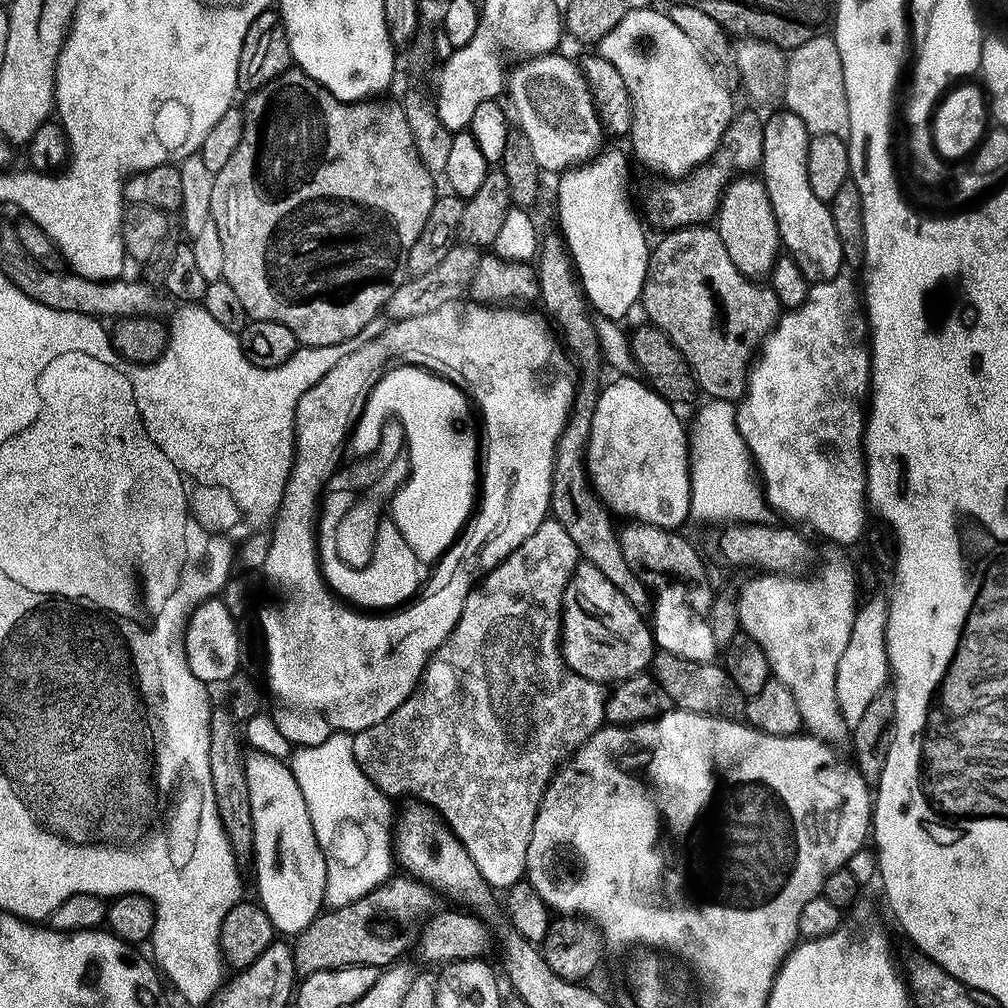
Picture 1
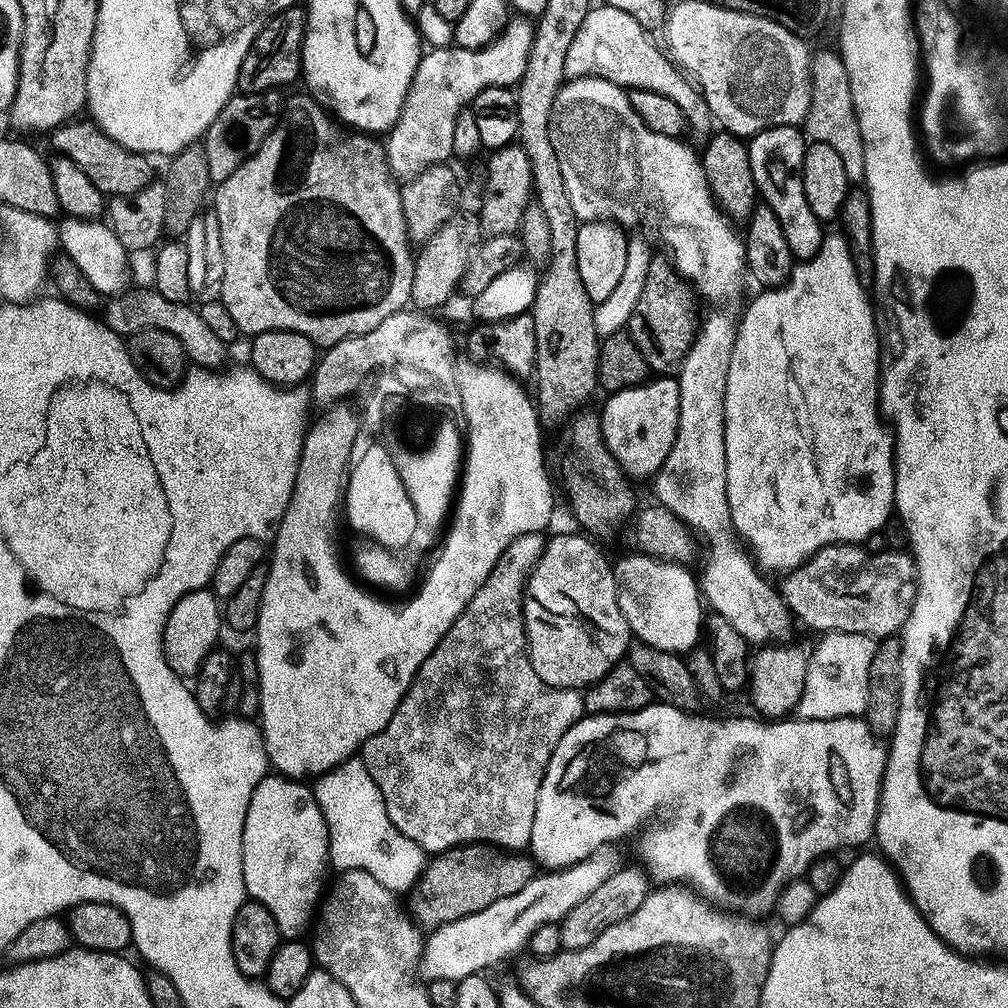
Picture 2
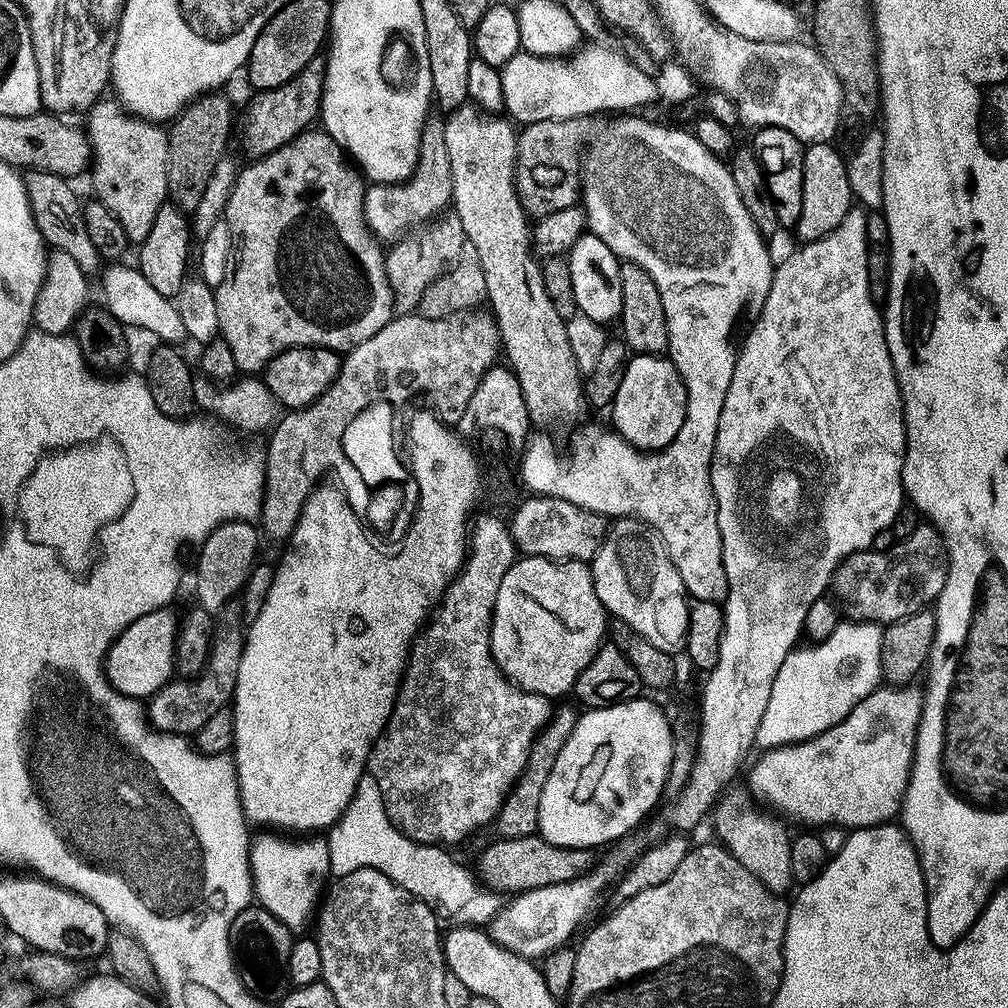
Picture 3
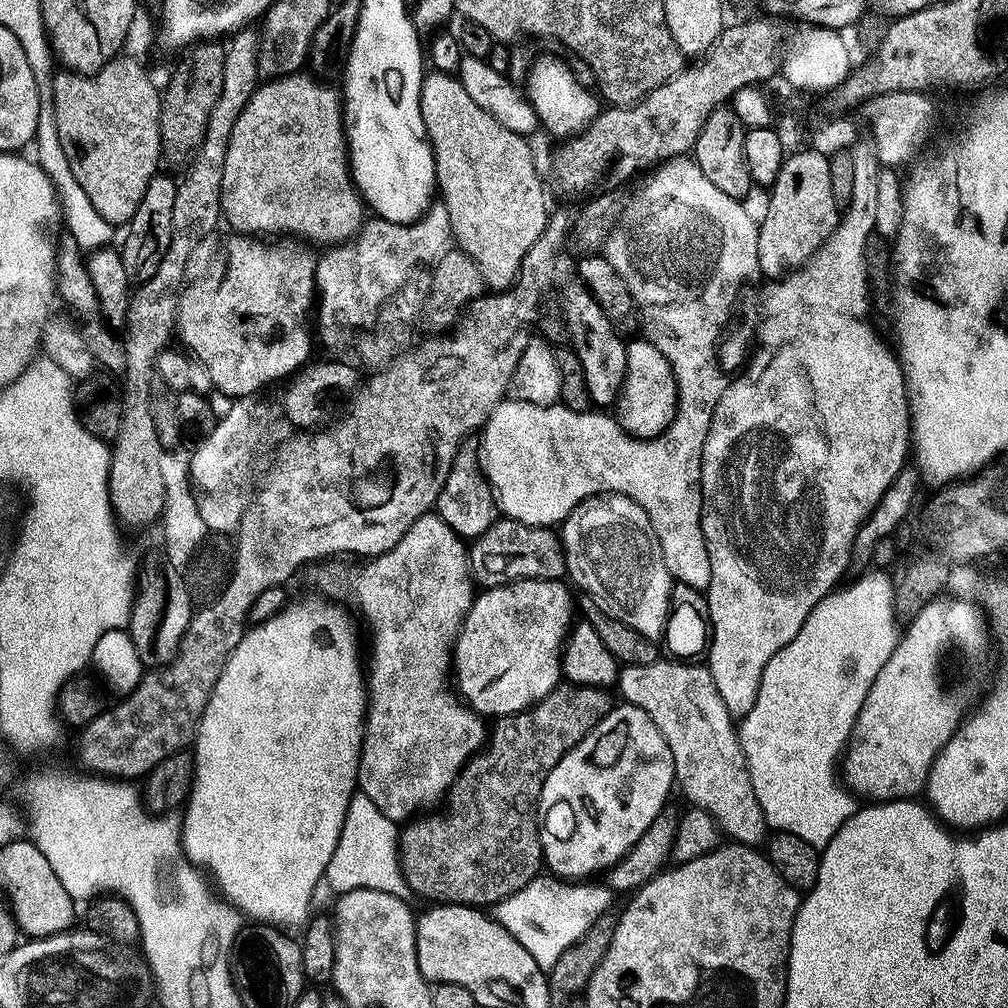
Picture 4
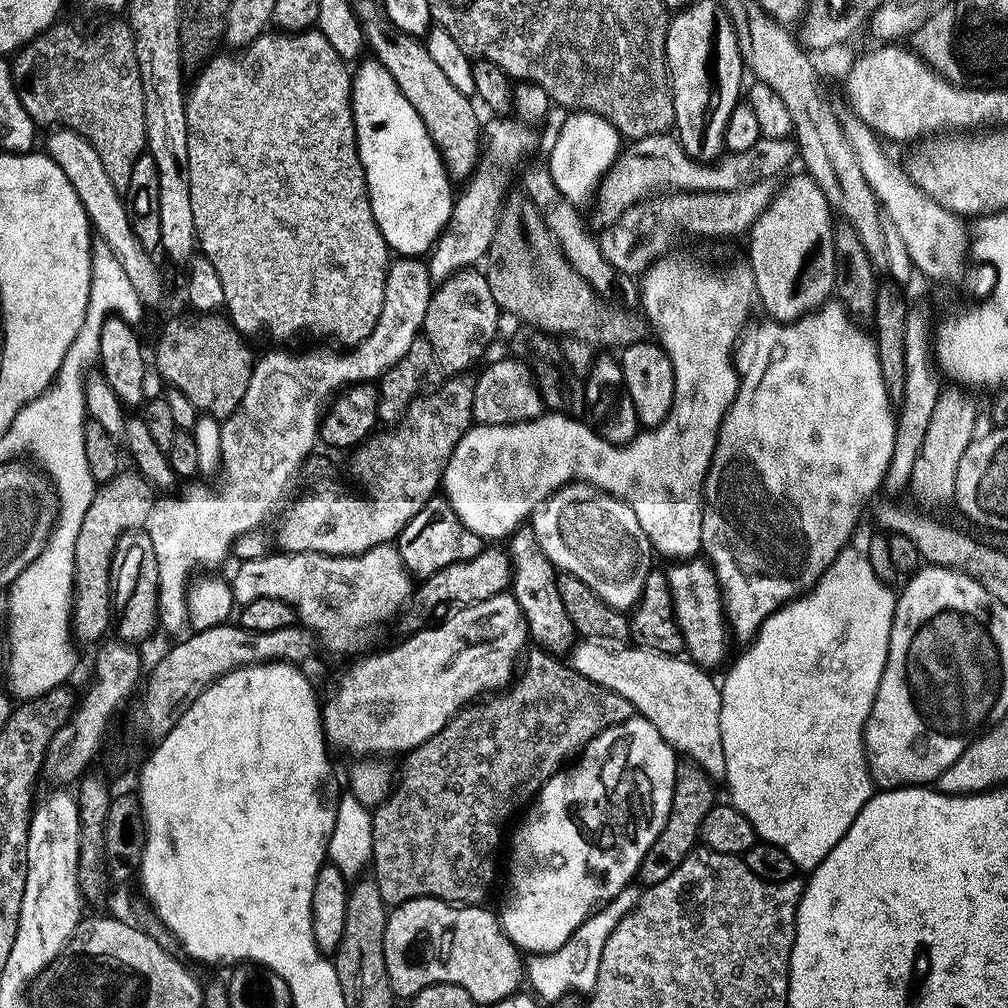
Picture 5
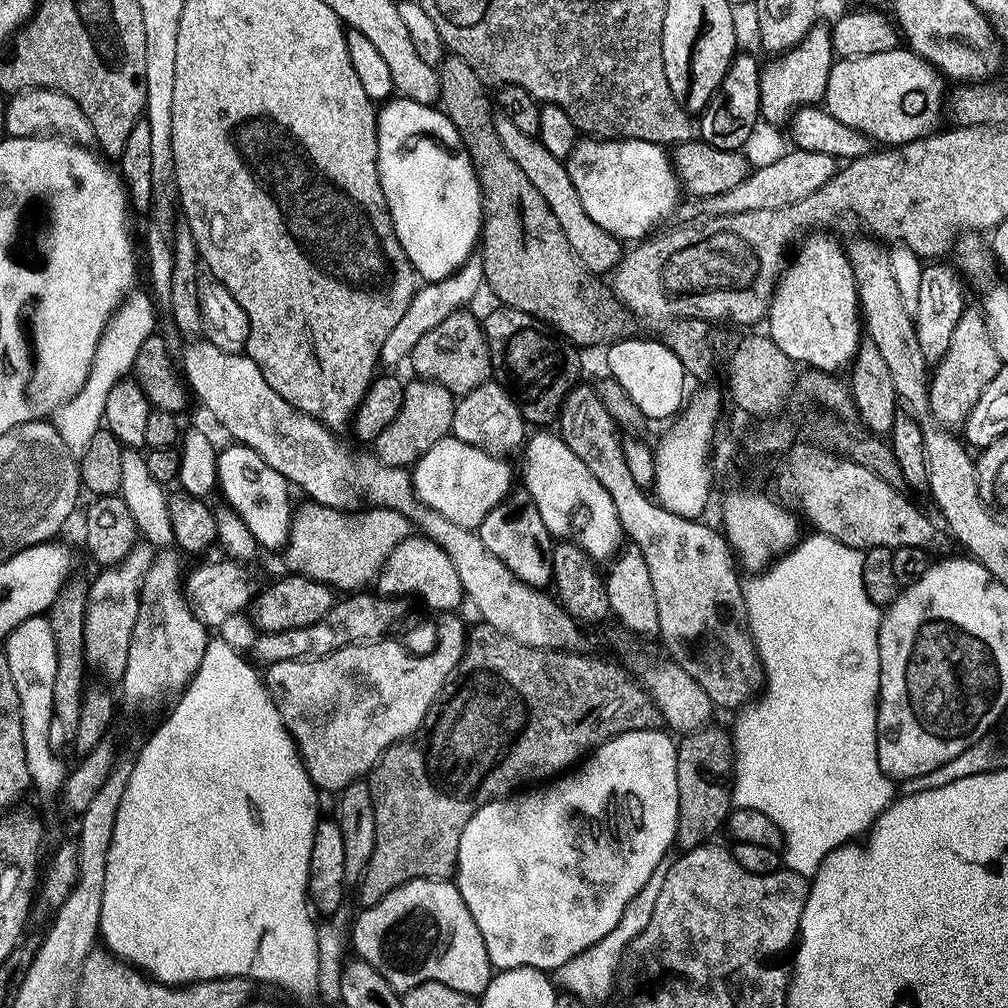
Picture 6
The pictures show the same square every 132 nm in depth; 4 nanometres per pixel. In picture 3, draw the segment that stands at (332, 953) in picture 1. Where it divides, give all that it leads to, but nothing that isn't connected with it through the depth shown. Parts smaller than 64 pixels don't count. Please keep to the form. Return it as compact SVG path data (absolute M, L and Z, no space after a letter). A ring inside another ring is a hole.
M539 834L519 836L514 840L496 838L477 862L475 871L480 884L499 894L517 894L536 887L554 886L558 882L578 880L594 867L593 853L587 848L563 848Z

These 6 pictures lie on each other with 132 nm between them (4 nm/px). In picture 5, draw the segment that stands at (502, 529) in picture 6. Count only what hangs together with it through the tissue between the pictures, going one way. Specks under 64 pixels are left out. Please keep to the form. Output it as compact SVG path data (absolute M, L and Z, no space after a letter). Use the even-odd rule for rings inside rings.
M531 527L517 528L507 541L506 551L512 562L510 594L526 618L529 637L533 641L537 640L540 643L537 645L543 651L553 654L571 653L577 643L578 633L574 622L570 622L570 614L566 614L566 606L562 606L562 597L558 595L558 569L552 565L550 558L546 558L542 546L538 546L538 538Z

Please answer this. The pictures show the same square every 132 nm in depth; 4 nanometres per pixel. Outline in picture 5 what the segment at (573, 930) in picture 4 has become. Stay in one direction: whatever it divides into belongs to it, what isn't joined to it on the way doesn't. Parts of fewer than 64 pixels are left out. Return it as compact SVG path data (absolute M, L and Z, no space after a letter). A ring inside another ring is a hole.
M639 883L627 884L622 890L618 890L618 894L614 894L614 898L601 904L588 916L586 922L582 922L582 926L578 926L578 930L574 930L574 934L570 934L570 938L558 950L529 955L526 960L527 987L532 987L531 991L541 1001L544 999L543 1003L548 1006L564 997L571 997L576 992L590 994L598 982L598 962L602 962L602 946L606 946L606 938L614 934L614 926L618 926L618 922L622 922L622 918L626 918L626 914L630 914L634 906L638 906L641 891Z

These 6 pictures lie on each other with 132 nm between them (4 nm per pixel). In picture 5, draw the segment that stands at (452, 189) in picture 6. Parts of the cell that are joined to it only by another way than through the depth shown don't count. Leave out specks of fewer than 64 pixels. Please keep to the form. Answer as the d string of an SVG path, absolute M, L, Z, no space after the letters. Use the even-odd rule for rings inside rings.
M368 59L359 65L360 69L355 69L352 78L352 117L356 123L356 145L368 183L374 222L378 222L378 230L382 230L382 238L386 238L393 253L401 257L420 258L437 243L451 218L454 203L453 181L418 110L414 110L410 102L406 102L406 94L402 94L402 90L398 90L398 82L390 78L390 70L386 70L386 66L382 66L379 60Z

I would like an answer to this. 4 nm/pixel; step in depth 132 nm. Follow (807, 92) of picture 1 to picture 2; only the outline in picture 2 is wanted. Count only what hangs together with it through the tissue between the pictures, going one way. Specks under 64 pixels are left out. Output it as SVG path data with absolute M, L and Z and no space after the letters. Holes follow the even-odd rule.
M839 51L820 52L812 56L812 101L808 116L802 123L802 131L809 141L826 142L826 146L840 155L849 181L863 181L866 170L864 143L856 117L854 94L850 90L850 78Z

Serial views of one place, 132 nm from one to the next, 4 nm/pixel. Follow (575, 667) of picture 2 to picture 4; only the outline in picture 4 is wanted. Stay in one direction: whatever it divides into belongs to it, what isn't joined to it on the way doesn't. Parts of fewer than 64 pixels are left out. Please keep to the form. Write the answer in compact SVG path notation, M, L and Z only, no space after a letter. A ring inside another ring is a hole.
M563 579L520 580L485 588L473 599L450 649L450 664L454 672L456 668L456 684L464 695L463 703L473 712L484 718L513 716L532 707L561 683L560 654L574 620L572 596L567 587Z

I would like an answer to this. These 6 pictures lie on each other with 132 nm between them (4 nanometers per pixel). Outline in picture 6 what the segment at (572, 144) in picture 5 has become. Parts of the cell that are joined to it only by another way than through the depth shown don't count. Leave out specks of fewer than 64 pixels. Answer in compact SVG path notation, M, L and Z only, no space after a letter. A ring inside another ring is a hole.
M584 138L566 163L574 190L578 190L590 218L621 242L643 241L676 204L678 177L669 153L661 145L641 140Z

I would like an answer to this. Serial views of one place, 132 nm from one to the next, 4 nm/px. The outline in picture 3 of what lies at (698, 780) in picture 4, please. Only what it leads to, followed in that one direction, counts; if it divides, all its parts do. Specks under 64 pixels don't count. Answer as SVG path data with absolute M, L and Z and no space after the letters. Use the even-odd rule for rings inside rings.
M725 791L714 804L710 821L716 827L715 839L730 854L734 854L734 858L738 858L750 874L757 876L766 888L777 894L787 893L787 888L794 884L790 870L790 832L784 829L786 826L781 819L761 807L747 791L732 791Z

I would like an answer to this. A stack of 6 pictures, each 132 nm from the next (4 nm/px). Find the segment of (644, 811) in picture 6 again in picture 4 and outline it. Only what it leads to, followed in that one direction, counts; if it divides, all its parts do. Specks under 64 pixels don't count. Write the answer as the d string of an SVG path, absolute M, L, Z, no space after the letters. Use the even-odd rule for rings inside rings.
M627 702L613 707L612 711L606 713L597 724L591 728L586 734L586 738L582 738L582 742L578 742L578 746L574 746L574 750L570 750L562 758L562 762L558 762L558 766L554 766L554 770L550 770L550 774L546 778L546 782L542 786L542 794L540 795L540 807L538 809L538 823L540 826L540 849L544 852L544 864L552 867L551 871L557 877L560 876L584 876L580 878L592 878L595 872L603 873L605 870L617 864L621 858L630 850L634 839L634 831L632 832L632 808L652 808L651 810L659 810L669 803L668 791L674 788L676 775L674 774L674 762L670 754L670 746L666 746L666 738L662 738L662 734L658 730L658 726L654 726L654 722L646 714L646 710L635 708Z

